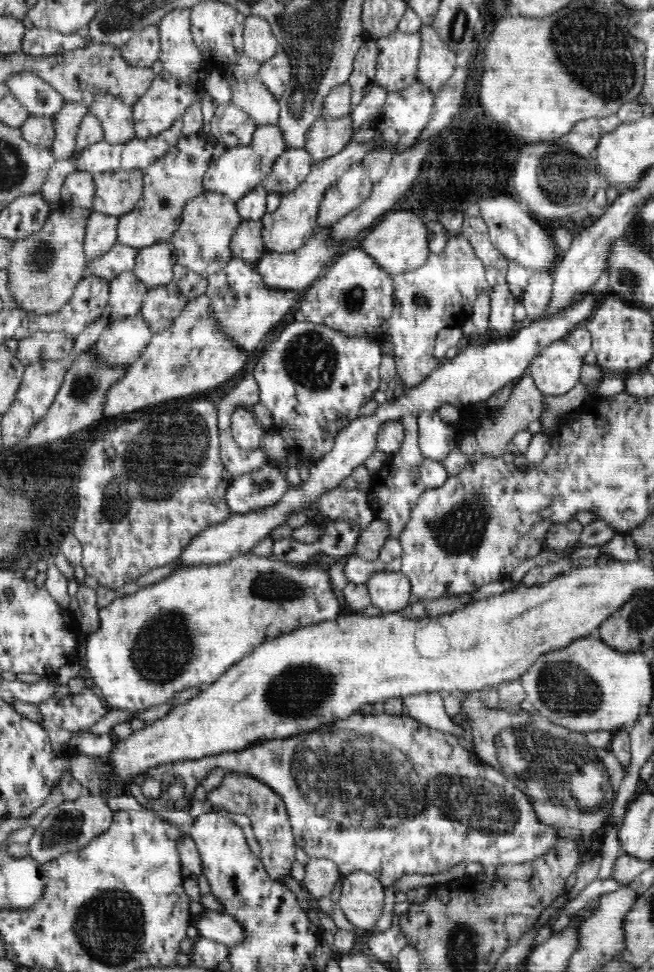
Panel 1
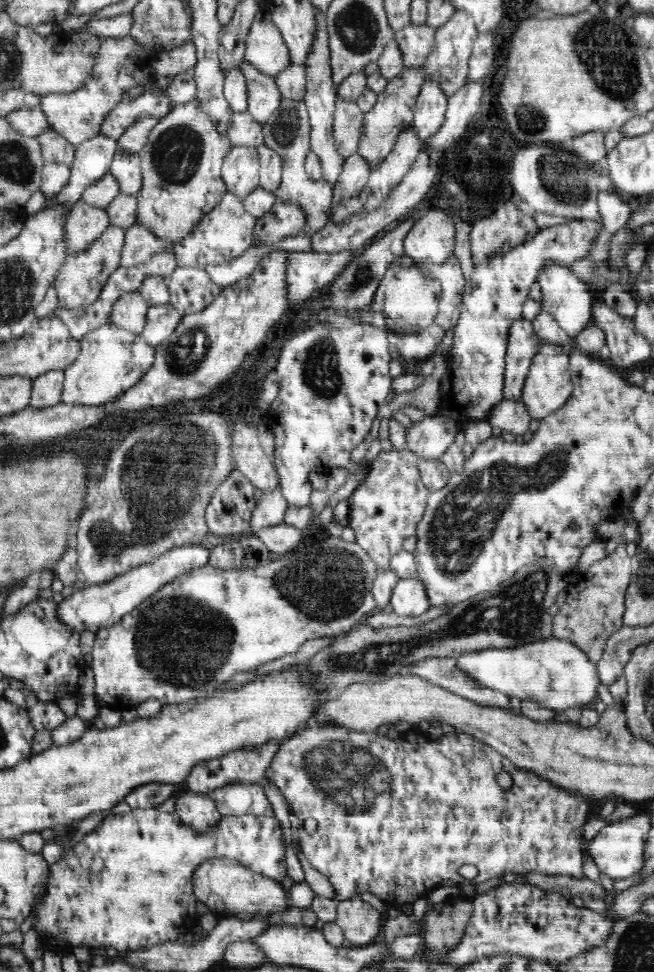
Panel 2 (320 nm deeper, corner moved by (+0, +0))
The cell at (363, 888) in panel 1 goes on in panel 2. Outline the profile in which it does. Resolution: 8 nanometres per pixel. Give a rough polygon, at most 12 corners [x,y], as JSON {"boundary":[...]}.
{"boundary":[[360,897],[337,903],[335,923],[351,946],[368,946],[381,913]]}

